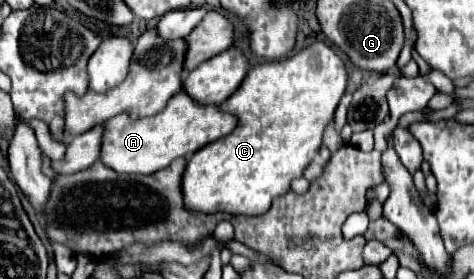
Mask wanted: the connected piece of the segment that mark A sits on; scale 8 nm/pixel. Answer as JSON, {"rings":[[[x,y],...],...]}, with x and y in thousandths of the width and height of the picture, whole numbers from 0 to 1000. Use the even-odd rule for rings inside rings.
{"rings":[[[388,326],[371,333],[354,376],[321,419],[300,419],[291,434],[274,434],[274,419],[253,412],[236,419],[219,441],[215,484],[215,548],[211,577],[224,599],[249,620],[291,620],[321,627],[333,606],[346,606],[376,563],[401,563],[430,520],[481,484],[498,455],[498,419],[485,405],[468,405],[451,376],[418,376]]]}

